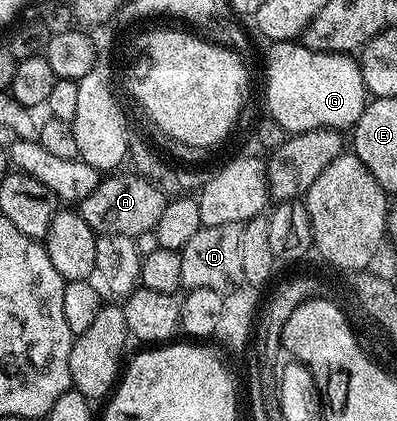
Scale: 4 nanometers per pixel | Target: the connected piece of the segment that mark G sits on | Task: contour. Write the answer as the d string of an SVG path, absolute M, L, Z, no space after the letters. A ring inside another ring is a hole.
M278 40L268 47L263 99L279 127L289 134L316 128L352 129L367 103L361 65L352 55L316 52L292 40Z

